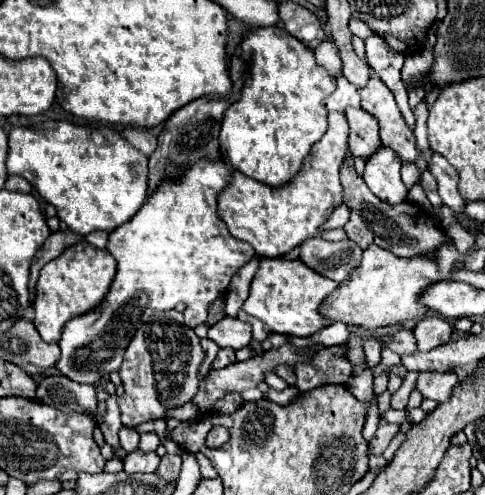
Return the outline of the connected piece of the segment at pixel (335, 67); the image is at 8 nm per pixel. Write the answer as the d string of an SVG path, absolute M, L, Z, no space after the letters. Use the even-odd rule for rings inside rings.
M324 40L316 50L316 60L320 66L324 66L332 78L336 78L340 72L342 72L342 62L340 62L340 56L338 56L338 48L332 40Z

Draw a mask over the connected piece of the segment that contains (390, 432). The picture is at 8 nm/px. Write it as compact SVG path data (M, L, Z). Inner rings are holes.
M382 422L380 426L378 426L378 430L376 430L376 436L374 436L374 440L370 442L370 450L368 452L374 452L374 454L382 454L384 452L384 448L390 444L390 440L398 434L398 430L400 430L400 426L398 424L388 424L388 422Z

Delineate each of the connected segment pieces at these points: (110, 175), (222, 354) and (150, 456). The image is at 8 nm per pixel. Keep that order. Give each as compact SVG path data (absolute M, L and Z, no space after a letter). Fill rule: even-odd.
M52 120L38 126L14 127L8 134L8 172L24 176L56 208L58 218L82 236L92 230L112 232L124 224L142 208L148 188L148 158L136 152L120 132L104 128L104 142L96 144L92 130L90 126Z
M222 348L222 350L218 350L218 356L214 358L214 362L212 362L212 368L216 370L216 368L226 368L228 364L232 364L234 362L234 350L232 348Z
M136 450L136 452L130 452L124 458L124 472L128 472L128 474L134 474L134 472L156 472L158 464L160 464L160 458L158 458L156 452Z

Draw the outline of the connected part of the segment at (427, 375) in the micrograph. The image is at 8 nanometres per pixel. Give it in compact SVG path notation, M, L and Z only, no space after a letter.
M456 370L450 372L420 372L420 378L416 382L416 388L424 394L424 398L436 400L438 404L442 404L444 400L448 400L448 396L452 394L452 390L458 384L458 374Z

